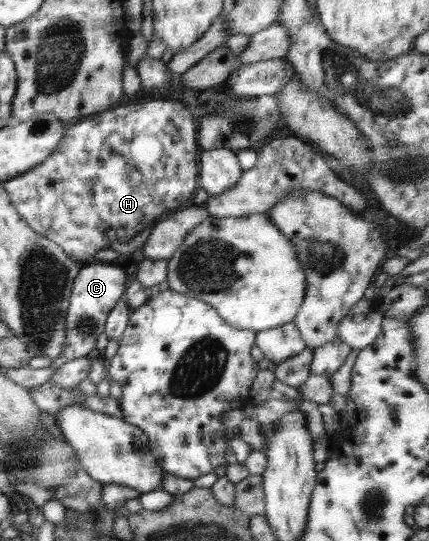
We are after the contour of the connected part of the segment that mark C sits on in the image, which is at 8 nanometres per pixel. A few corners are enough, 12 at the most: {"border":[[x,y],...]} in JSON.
{"border":[[117,263],[78,271],[59,368],[96,352],[128,282]]}

